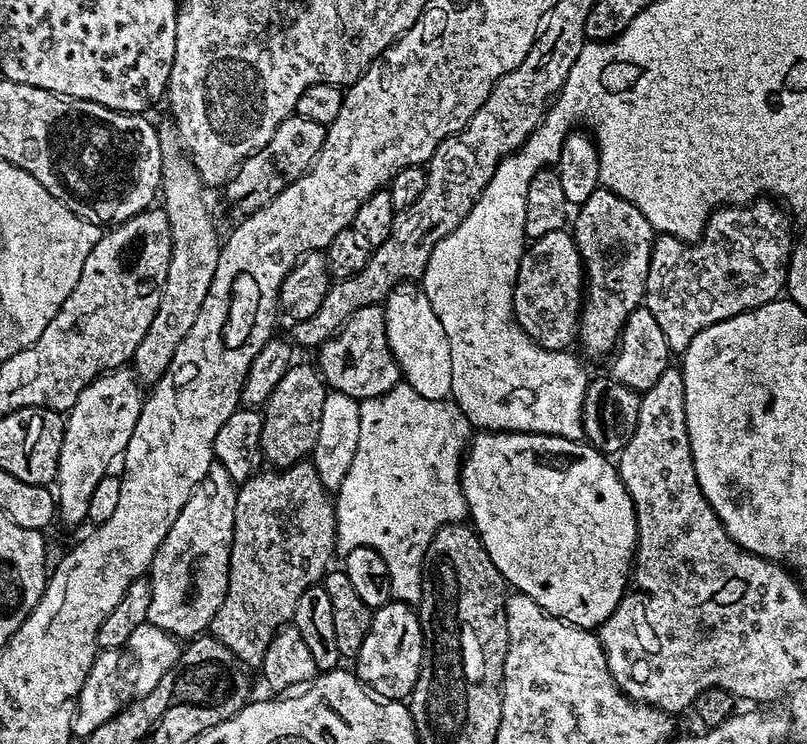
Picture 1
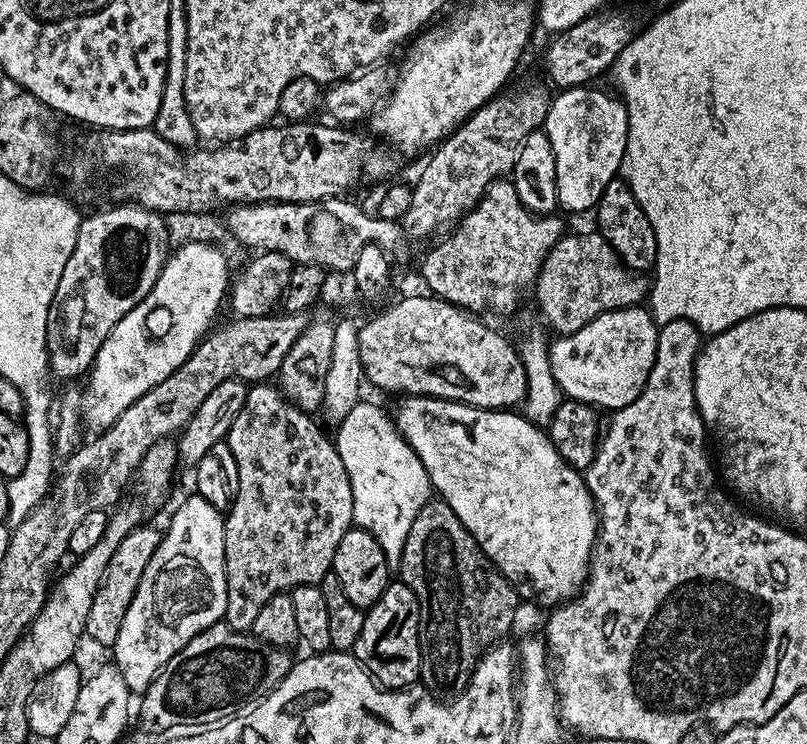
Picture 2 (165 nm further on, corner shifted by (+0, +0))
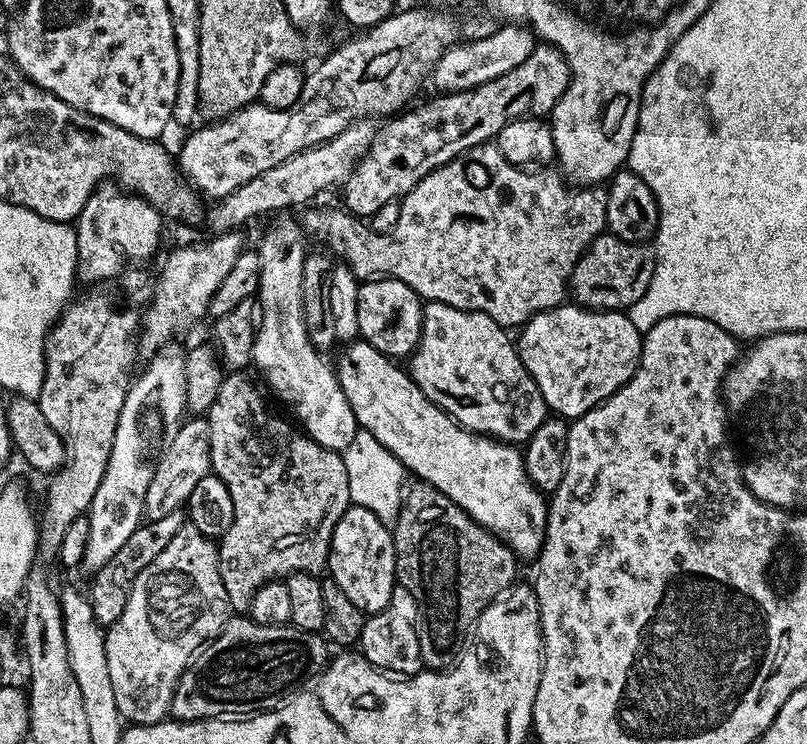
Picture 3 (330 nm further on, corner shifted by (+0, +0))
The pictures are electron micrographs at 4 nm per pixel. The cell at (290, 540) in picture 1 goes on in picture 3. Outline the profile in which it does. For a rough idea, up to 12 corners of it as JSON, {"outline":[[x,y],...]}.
{"outline":[[244,370],[206,413],[229,609],[323,573],[352,504],[343,455]]}

